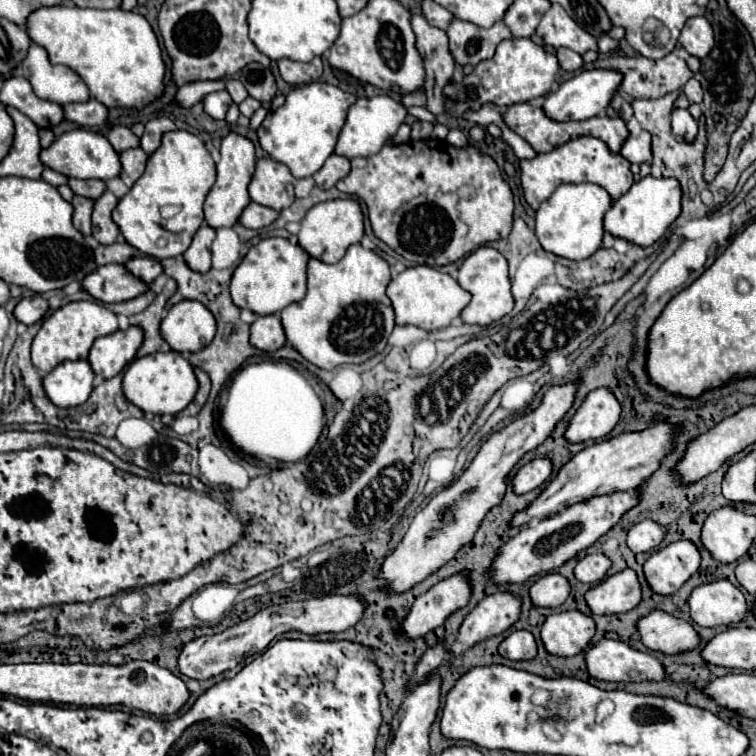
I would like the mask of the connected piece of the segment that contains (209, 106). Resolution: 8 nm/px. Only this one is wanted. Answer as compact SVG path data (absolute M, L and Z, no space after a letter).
M215 91L215 93L209 93L205 99L203 99L203 105L205 105L205 113L211 115L213 119L225 119L225 113L231 105L231 95L227 91Z

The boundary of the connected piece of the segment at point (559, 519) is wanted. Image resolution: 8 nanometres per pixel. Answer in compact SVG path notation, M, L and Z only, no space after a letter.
M641 487L631 491L613 491L607 495L595 495L579 503L573 503L547 519L541 519L537 525L531 523L499 549L499 555L491 567L493 581L523 583L537 573L547 573L551 569L561 567L565 561L573 559L579 551L591 547L605 533L609 533L621 521L621 517L641 501L641 497L643 497Z

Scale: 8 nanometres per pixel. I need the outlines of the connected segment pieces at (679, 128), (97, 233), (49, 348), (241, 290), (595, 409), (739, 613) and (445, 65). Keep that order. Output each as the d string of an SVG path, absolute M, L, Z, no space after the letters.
M675 109L671 115L671 129L679 139L691 143L697 137L699 123L691 117L691 113L687 109Z
M107 191L107 195L101 195L95 201L95 207L93 207L93 237L101 245L115 243L115 239L119 235L119 227L111 219L111 213L113 213L117 201L119 199L111 191Z
M81 300L75 303L67 303L63 307L59 307L49 319L45 319L45 323L41 325L39 333L33 339L33 347L31 347L31 359L33 365L43 373L51 373L59 363L71 359L87 359L89 349L93 345L93 341L97 337L109 335L117 331L117 315L107 311L107 307L95 303L94 300Z
M269 237L253 245L237 265L231 279L231 297L239 309L249 309L257 315L271 315L297 303L307 293L307 263L309 253L283 237Z
M601 387L587 395L575 413L565 437L573 443L587 439L601 439L613 431L621 417L621 403L611 389Z
M725 579L695 587L687 603L691 619L701 627L739 623L747 611L743 593Z
M423 15L411 17L411 27L417 35L417 49L423 57L425 65L425 93L427 93L427 109L433 115L445 113L443 99L443 83L453 77L455 59L449 51L449 39L443 29L431 27Z

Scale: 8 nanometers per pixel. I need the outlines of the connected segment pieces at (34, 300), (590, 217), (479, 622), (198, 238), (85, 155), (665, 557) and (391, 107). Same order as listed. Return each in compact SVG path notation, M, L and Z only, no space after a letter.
M35 295L31 299L21 299L15 307L15 317L17 321L25 323L25 325L33 325L39 319L45 317L45 313L49 311L49 303L47 299L43 299L41 295Z
M591 183L559 185L555 193L537 209L535 233L541 247L565 259L587 259L603 245L603 215L611 209L609 193Z
M509 591L487 595L463 621L459 635L449 649L461 653L463 649L507 631L521 615L521 599Z
M203 223L197 233L193 235L193 241L189 245L189 249L185 251L185 263L197 271L197 273L205 273L211 269L211 243L215 239L215 229L209 227L207 223Z
M73 129L63 133L49 149L41 151L41 159L43 165L67 175L67 177L75 177L75 179L113 179L121 173L121 161L119 161L119 153L111 147L109 139L101 133L93 133L87 129Z
M675 541L655 551L643 565L645 579L655 593L675 593L701 565L701 553L693 541Z
M375 95L375 97L359 97L347 113L347 123L343 125L343 131L339 135L335 153L343 155L347 159L353 157L369 157L375 155L399 129L399 125L405 121L407 109L395 101L389 95Z

